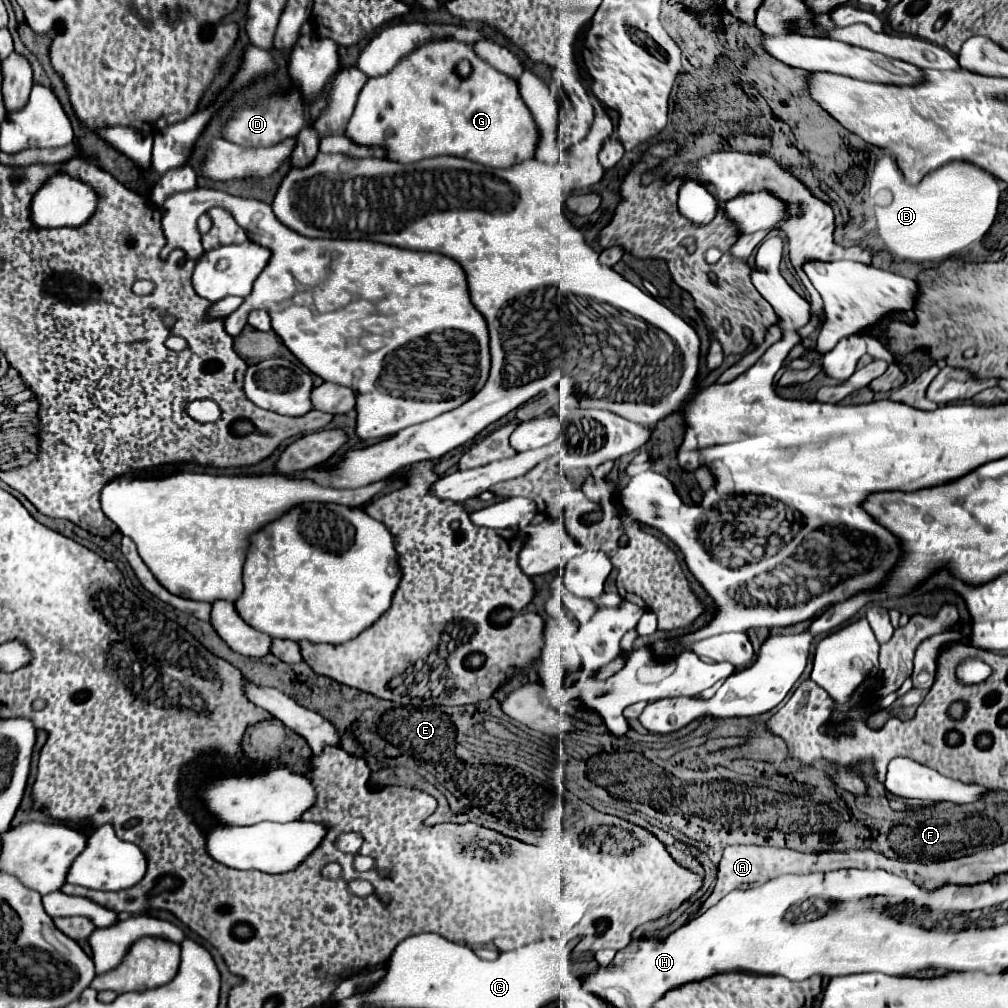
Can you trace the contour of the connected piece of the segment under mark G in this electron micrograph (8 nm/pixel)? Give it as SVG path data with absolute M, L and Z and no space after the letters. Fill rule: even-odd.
M444 38L418 46L392 72L370 78L358 96L344 136L324 138L320 152L382 158L386 150L386 158L400 164L436 156L458 156L490 168L510 168L534 158L538 140L536 120L524 100L520 100L516 80L484 62L472 44ZM458 60L470 60L472 74L468 78L460 78L454 72Z

